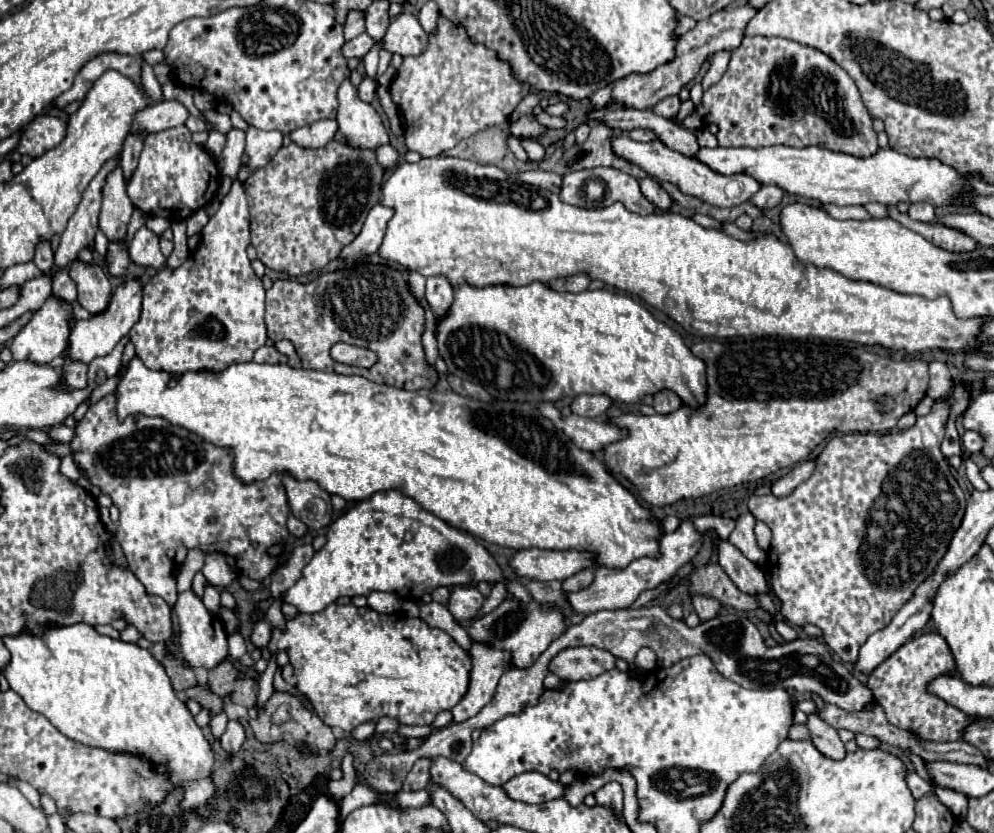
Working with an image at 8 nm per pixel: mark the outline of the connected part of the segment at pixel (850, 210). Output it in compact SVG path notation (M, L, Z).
M823 205L823 209L829 215L835 215L835 219L869 219L871 215L865 211L861 205L851 205L851 207L839 207L839 205Z

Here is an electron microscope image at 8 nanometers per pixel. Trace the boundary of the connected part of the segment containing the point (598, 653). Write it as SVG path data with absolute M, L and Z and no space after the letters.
M569 647L549 661L549 671L565 681L593 679L615 667L615 657L599 647Z

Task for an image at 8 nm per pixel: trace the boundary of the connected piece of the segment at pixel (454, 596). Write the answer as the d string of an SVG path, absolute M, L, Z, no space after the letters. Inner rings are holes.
M457 585L451 589L449 593L449 601L447 601L447 609L449 613L457 619L457 621L463 621L463 619L469 619L469 617L475 617L479 607L483 605L483 595L477 591L477 587L471 587L471 585Z

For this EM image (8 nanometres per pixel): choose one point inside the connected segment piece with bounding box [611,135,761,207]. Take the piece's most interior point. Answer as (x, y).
(694, 178)

